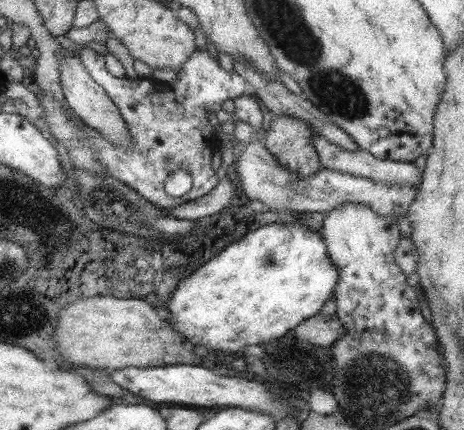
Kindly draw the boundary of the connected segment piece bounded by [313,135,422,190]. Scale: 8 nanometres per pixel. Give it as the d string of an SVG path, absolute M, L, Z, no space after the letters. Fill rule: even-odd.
M322 136L313 138L317 154L320 154L322 168L344 171L361 178L370 178L378 183L409 183L415 190L421 184L421 169L414 162L393 162L381 160L368 152L349 152L331 144Z

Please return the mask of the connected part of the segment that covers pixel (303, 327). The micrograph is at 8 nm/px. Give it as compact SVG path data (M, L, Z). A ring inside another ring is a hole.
M330 297L315 317L301 322L292 332L300 342L313 347L330 348L343 334L343 327L335 317L335 300Z

